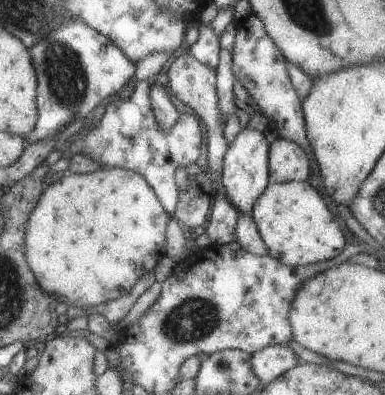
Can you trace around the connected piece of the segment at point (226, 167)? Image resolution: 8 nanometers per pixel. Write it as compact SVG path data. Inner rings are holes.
M245 126L237 137L229 144L223 161L222 184L226 188L227 198L230 203L244 215L253 217L254 205L258 197L264 193L269 180L269 147L266 135L257 129Z

